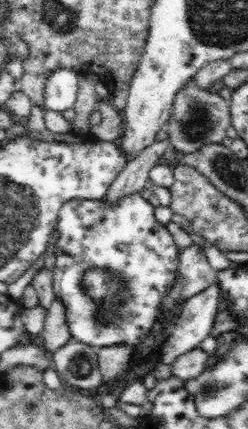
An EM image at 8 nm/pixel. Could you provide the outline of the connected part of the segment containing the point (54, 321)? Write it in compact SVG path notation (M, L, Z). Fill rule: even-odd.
M56 299L47 309L46 324L39 339L39 344L49 353L53 354L58 347L72 341L65 319L65 307Z

